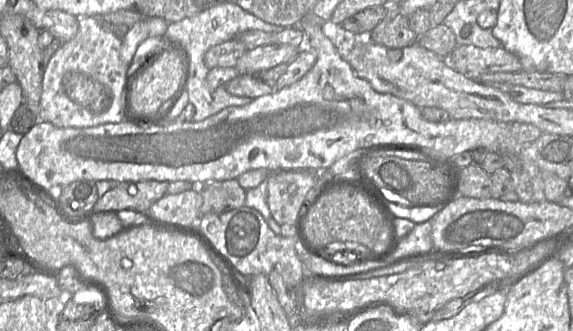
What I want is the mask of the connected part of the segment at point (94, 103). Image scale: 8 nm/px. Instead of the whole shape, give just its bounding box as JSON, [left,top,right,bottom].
[39,17,129,128]

